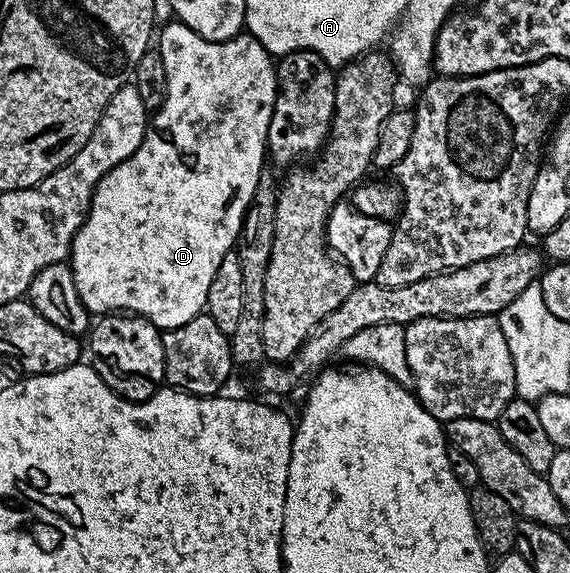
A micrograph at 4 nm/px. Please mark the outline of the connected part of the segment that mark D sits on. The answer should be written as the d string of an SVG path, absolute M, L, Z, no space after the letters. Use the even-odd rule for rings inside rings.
M169 22L161 25L156 36L156 50L164 58L164 71L168 73L166 97L162 105L149 117L144 134L144 142L132 154L132 158L124 158L120 166L112 166L104 178L96 186L92 194L90 212L86 221L74 235L70 247L68 263L72 270L72 278L76 278L76 294L80 294L80 302L91 314L137 314L152 322L160 330L184 326L184 322L192 322L192 318L203 315L208 286L212 286L212 278L216 278L216 270L220 262L238 243L240 226L244 214L248 210L248 202L252 202L252 194L258 185L260 174L264 171L262 159L267 159L266 135L272 118L272 110L276 102L278 89L278 73L275 57L271 56L255 36L239 34L230 40L206 40L196 34L186 24Z

